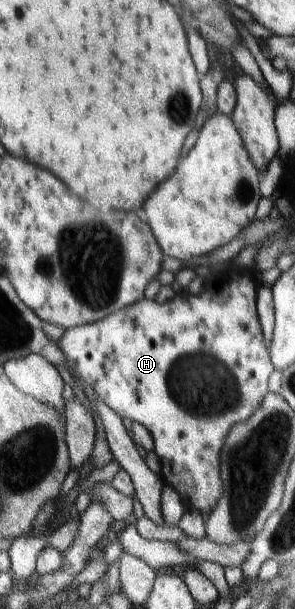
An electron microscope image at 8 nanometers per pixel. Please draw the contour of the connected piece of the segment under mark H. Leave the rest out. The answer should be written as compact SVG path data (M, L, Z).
M229 267L224 271L217 271L212 275L204 278L203 289L198 295L187 294L175 295L174 298L159 304L153 299L143 299L127 308L120 308L109 316L84 324L75 328L65 329L63 336L55 342L57 348L61 350L61 356L69 368L70 374L77 374L81 380L97 392L97 396L121 418L129 418L132 422L139 422L141 426L145 426L149 430L149 434L154 440L154 452L160 460L160 477L165 484L173 487L183 500L187 500L193 509L197 509L200 513L209 514L215 508L217 500L221 498L223 483L221 482L221 472L219 472L219 464L221 464L221 450L225 444L225 439L230 429L235 424L245 422L245 420L253 416L253 412L257 412L257 408L261 408L265 396L269 394L268 380L274 372L274 366L271 362L270 354L263 344L263 333L259 324L259 317L256 308L257 289L260 285L258 277L253 269Z

